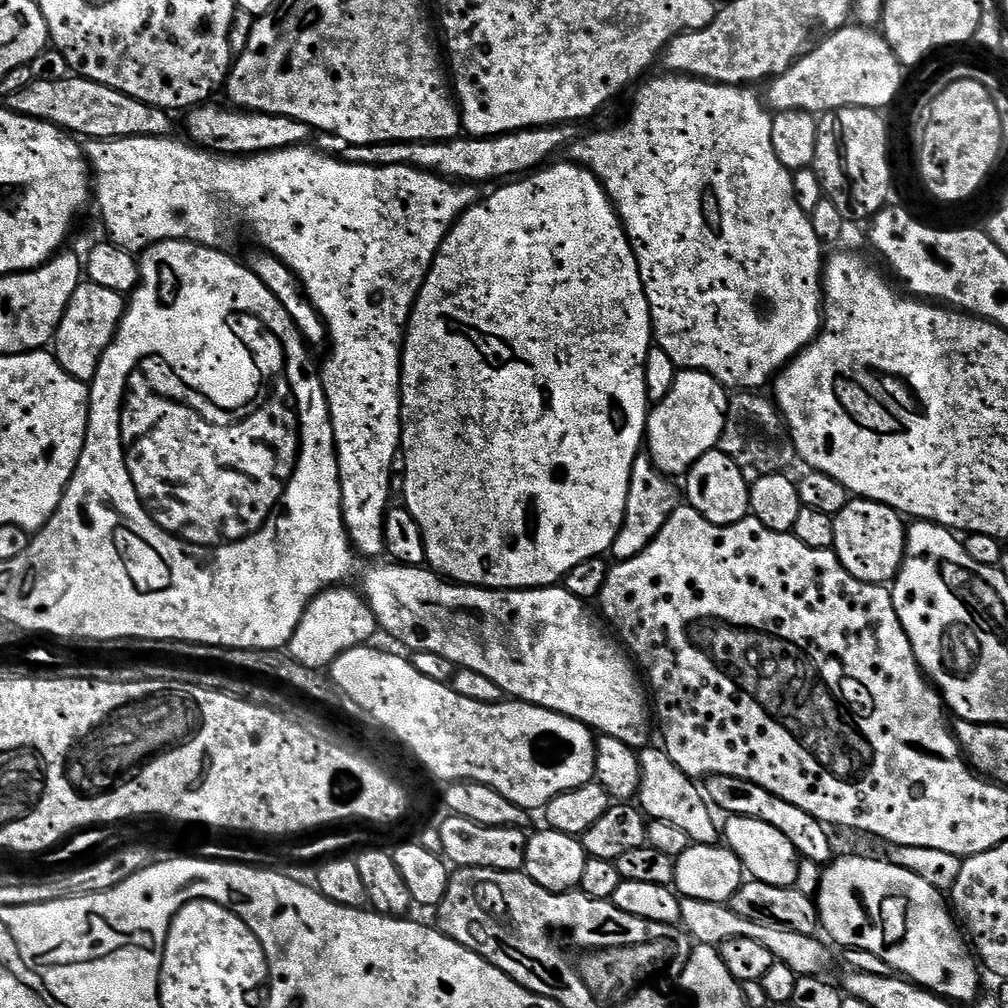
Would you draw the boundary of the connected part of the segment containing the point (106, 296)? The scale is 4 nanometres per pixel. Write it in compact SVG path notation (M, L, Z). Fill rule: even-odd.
M82 282L78 290L74 290L74 298L70 298L70 306L66 306L66 314L54 341L54 355L66 374L85 382L91 382L96 377L98 362L102 362L102 354L106 354L112 345L125 307L125 297L114 290L106 290L106 286Z

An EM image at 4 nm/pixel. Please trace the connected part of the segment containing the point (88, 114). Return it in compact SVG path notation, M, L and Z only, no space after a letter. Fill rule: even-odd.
M75 74L62 82L38 82L32 79L29 84L22 86L22 90L7 96L6 106L12 112L50 122L77 138L88 140L173 135L172 120L168 117L171 115L165 109L138 102L138 98L130 98L130 94L122 94L110 86L102 86Z

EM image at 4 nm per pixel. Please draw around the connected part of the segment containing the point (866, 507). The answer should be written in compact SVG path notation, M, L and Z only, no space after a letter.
M849 499L848 505L834 517L835 554L842 562L842 566L846 566L846 570L850 570L850 574L854 574L854 578L858 578L862 582L891 585L900 573L907 537L906 524L900 513L894 511L890 506L879 504L873 500Z

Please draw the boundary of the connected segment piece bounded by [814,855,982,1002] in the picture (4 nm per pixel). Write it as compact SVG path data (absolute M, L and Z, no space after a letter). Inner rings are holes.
M837 855L821 872L824 873L820 876L820 889L814 892L814 899L821 929L826 936L828 932L827 939L833 945L841 944L841 949L844 950L870 950L870 954L882 958L882 962L886 962L893 973L922 988L937 992L949 1002L972 1000L979 994L981 965L965 933L958 927L945 893L943 896L926 877L919 876L900 864L875 860L872 856Z

